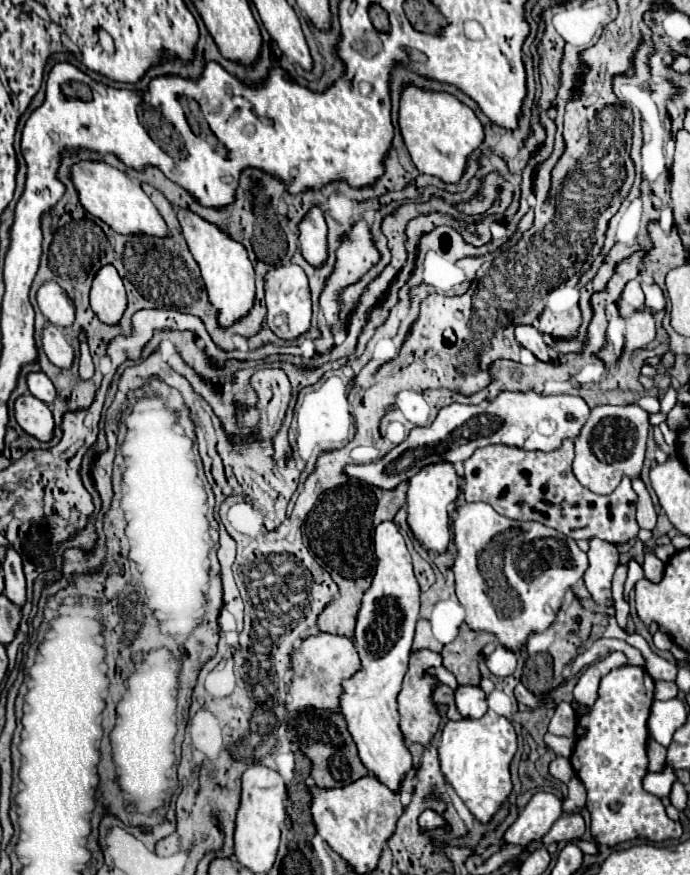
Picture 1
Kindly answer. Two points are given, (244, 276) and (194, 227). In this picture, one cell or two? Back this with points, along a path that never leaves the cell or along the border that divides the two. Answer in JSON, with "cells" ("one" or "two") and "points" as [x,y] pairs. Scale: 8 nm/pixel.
{"cells":"one","points":[[218,254]]}

